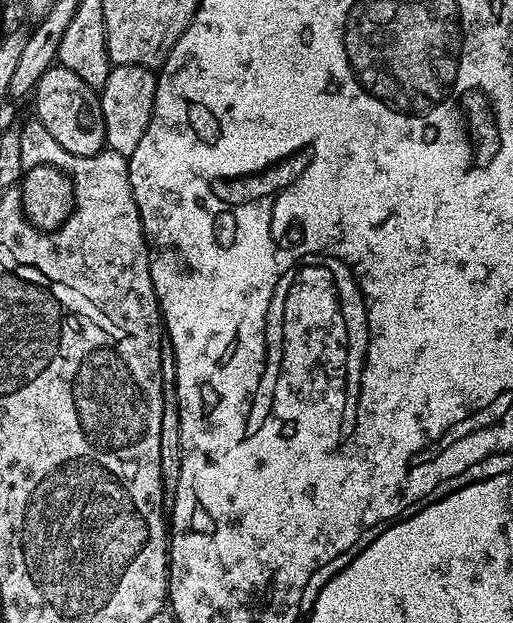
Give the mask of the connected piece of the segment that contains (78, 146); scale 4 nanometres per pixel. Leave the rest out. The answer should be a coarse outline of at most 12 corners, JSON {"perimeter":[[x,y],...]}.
{"perimeter":[[48,68],[35,119],[75,156],[105,151],[97,89]]}

